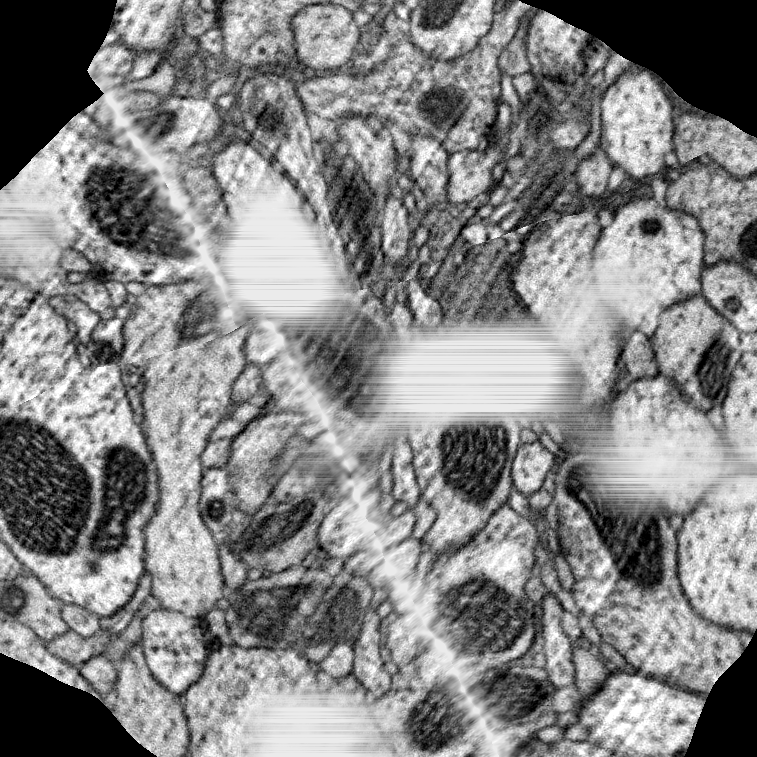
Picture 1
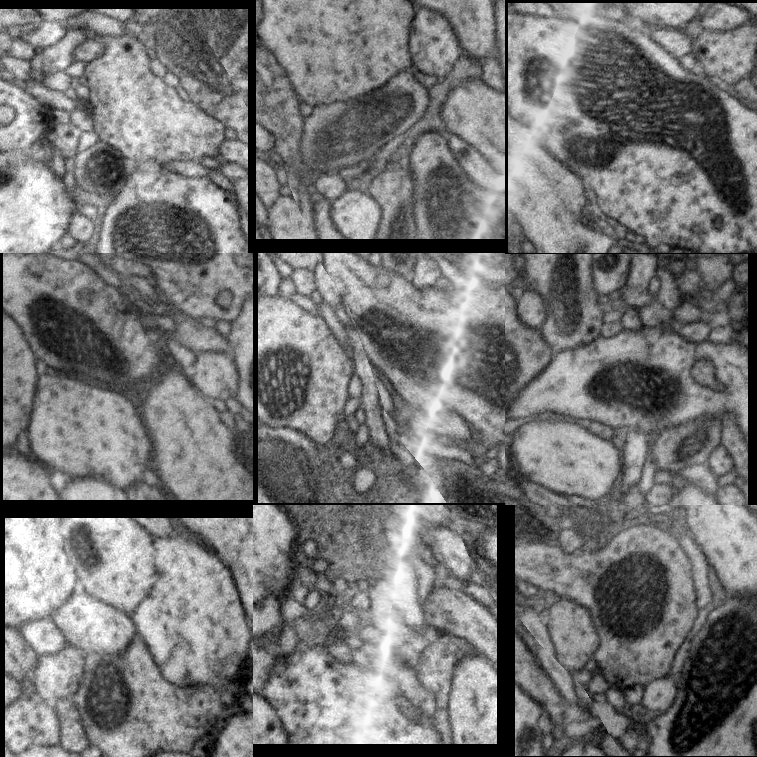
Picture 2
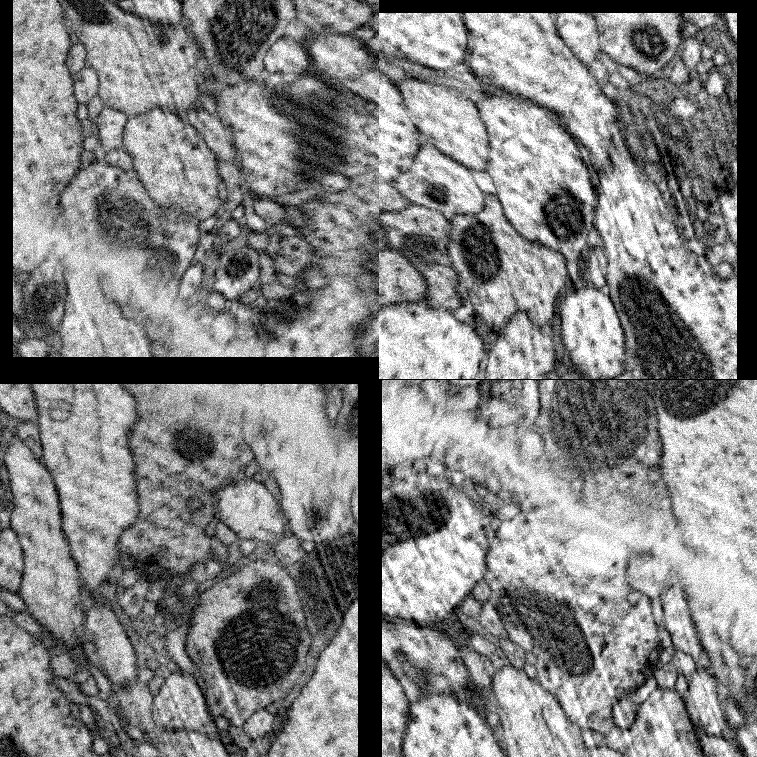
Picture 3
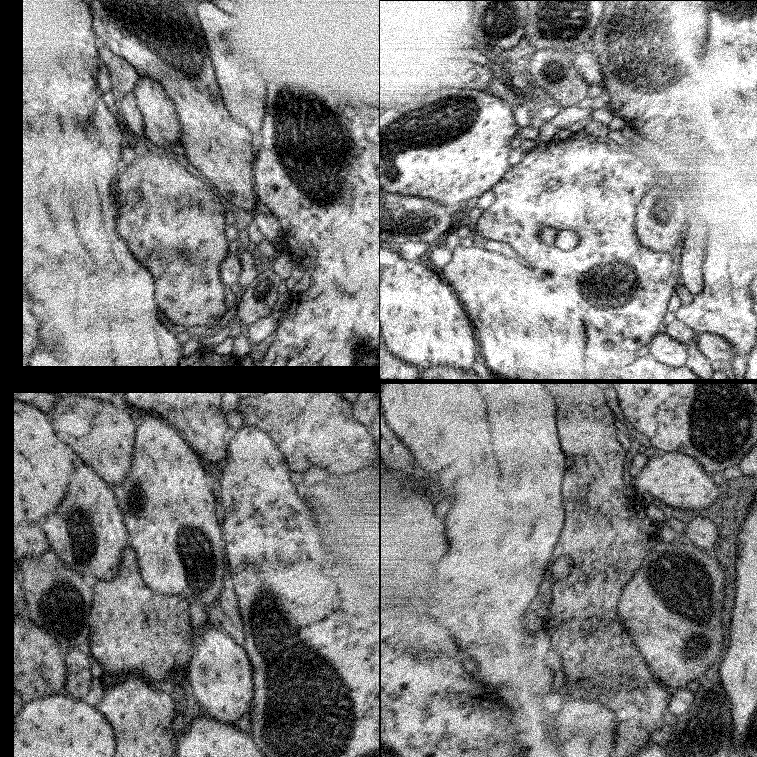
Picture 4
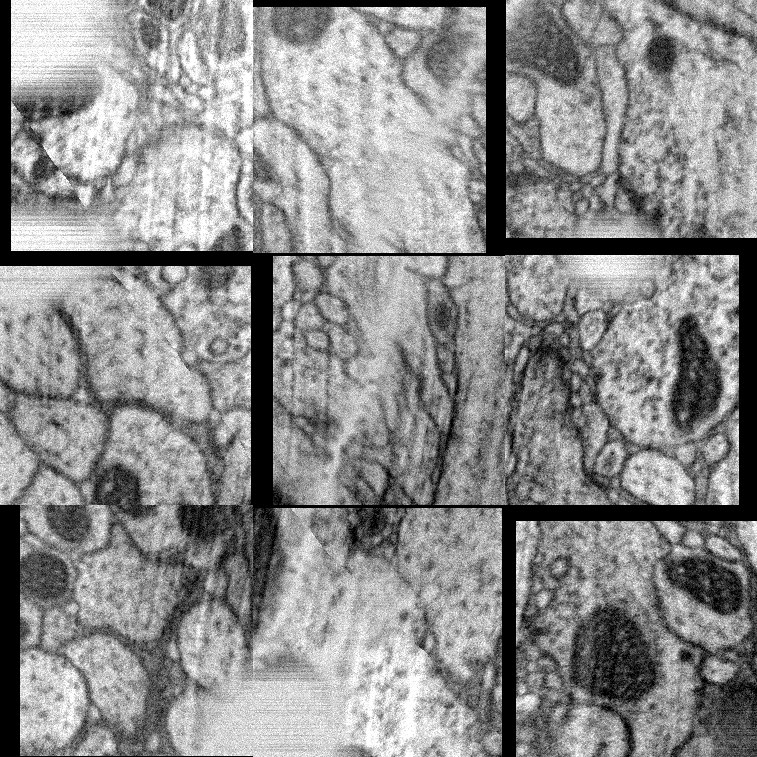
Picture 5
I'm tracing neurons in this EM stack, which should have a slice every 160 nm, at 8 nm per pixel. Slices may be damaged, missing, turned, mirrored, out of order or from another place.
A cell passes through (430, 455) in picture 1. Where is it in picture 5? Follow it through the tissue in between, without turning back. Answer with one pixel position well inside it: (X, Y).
(309, 382)

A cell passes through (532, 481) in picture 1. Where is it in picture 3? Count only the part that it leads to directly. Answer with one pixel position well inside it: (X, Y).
(577, 31)

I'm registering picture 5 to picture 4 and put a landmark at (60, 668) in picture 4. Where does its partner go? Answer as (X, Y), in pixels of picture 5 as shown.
(42, 637)

